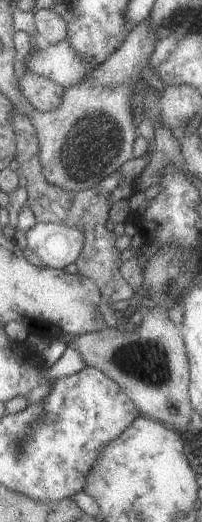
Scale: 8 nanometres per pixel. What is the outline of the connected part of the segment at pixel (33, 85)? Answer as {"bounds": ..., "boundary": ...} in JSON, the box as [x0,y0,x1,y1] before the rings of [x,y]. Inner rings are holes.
{"bounds":[18,69,66,112],"boundary":[[[27,69],[18,78],[18,86],[22,94],[28,98],[28,102],[40,112],[58,110],[62,106],[62,98],[66,92],[66,88],[58,82]]]}

